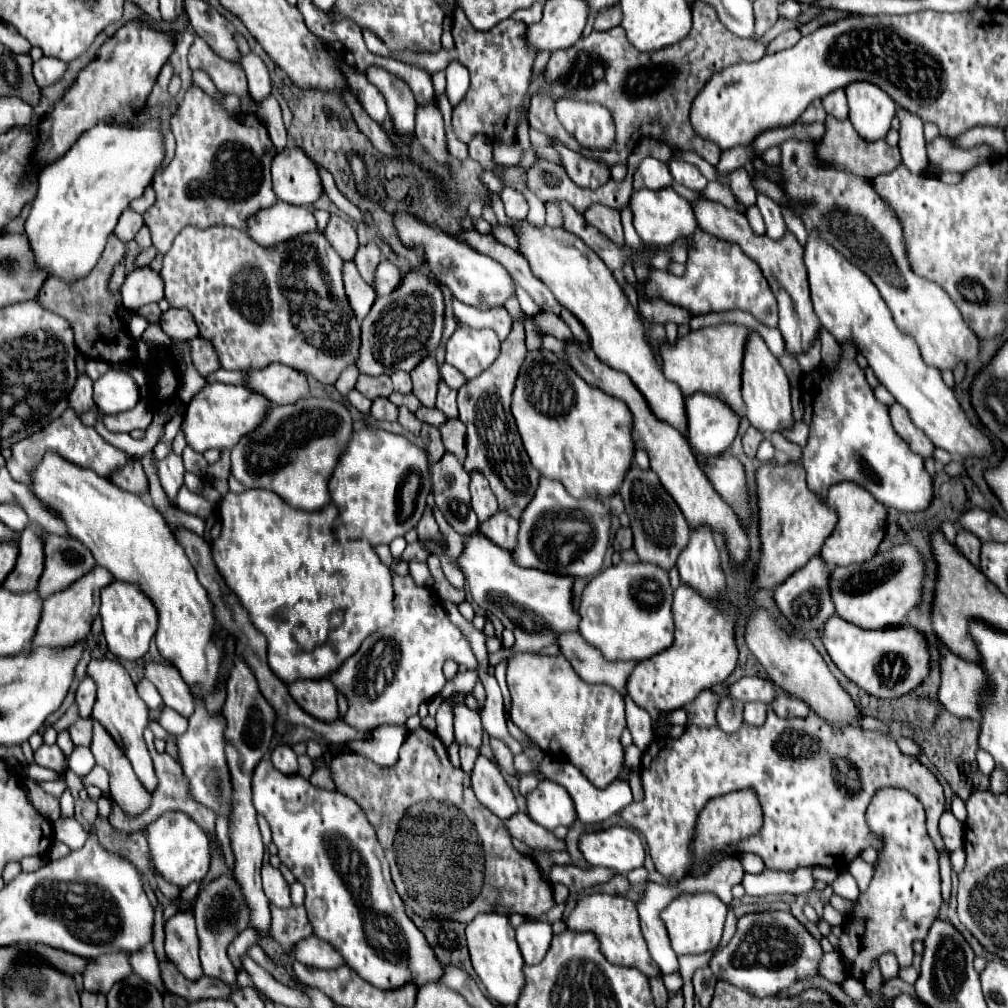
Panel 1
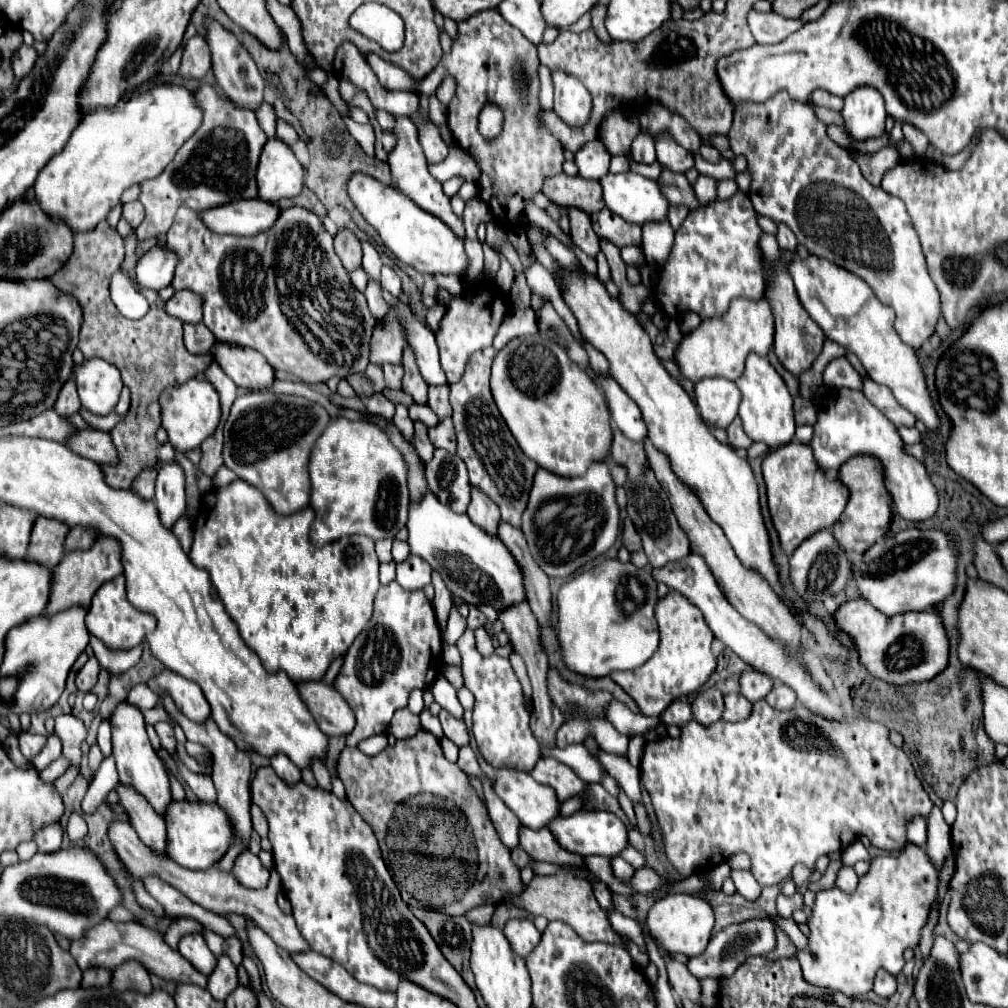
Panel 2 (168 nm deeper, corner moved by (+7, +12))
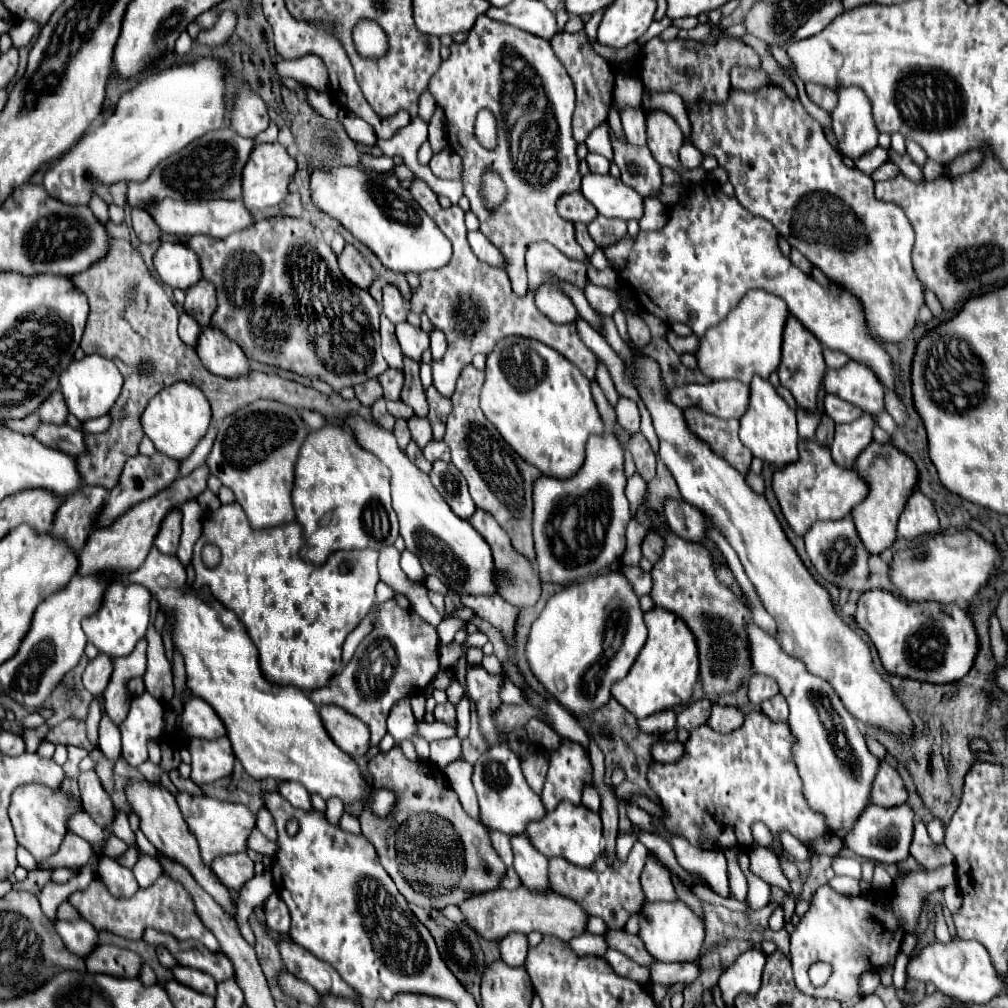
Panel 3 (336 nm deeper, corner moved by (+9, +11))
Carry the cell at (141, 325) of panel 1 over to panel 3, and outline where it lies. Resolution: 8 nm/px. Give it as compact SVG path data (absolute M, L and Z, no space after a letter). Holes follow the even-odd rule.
M221 128L217 132L209 132L201 140L185 146L181 152L169 156L143 182L127 182L127 200L131 206L141 204L141 200L161 200L165 196L185 198L185 200L239 200L241 198L241 168L245 168L245 160L249 160L249 152L253 150L253 140L245 140L237 136L231 128Z

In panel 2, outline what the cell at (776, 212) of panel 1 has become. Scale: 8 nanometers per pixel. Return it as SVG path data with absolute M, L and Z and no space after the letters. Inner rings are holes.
M775 223L777 225L777 243L779 243L779 247L781 249L789 249L789 251L795 251L795 247L797 247L797 239L795 239L795 235L793 235L793 231L787 227L787 225L783 225L783 223Z

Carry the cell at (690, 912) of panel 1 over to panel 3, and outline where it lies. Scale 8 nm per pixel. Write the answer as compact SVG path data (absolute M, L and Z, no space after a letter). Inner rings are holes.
M647 902L641 910L637 936L643 940L645 950L659 962L695 962L703 946L705 924L683 902Z

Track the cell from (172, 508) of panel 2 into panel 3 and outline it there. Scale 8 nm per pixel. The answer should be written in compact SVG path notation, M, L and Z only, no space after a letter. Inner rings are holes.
M173 510L169 512L169 516L165 516L165 524L161 524L161 532L157 534L155 546L159 548L159 552L175 556L179 546L179 536L181 536L181 510Z

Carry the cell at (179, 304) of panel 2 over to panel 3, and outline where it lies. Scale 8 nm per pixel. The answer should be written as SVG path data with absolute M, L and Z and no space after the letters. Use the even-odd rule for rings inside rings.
M201 280L193 288L189 288L187 294L185 294L183 310L189 312L203 328L207 328L209 322L211 322L211 316L217 310L215 286L207 280Z

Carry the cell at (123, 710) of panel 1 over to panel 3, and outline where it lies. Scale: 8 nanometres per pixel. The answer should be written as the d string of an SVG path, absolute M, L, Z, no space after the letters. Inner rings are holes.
M129 780L127 784L127 800L131 802L133 810L139 814L141 818L141 832L147 836L147 840L169 860L185 866L191 876L197 880L197 884L225 910L229 912L233 918L235 918L235 904L229 896L229 888L225 888L217 876L213 876L213 870L209 866L203 864L201 860L201 854L199 854L199 844L195 840L195 836L189 832L179 808L177 808L177 802L173 798L173 794L169 790L165 790L163 786L155 786L151 782L139 782L139 780Z

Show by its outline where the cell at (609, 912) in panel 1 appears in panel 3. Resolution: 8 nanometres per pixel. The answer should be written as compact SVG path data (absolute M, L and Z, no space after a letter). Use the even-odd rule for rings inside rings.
M519 886L515 890L491 890L483 894L475 894L459 904L459 910L463 914L465 926L475 930L485 940L501 940L507 934L521 932L539 932L543 936L555 936L563 942L569 942L571 938L585 932L587 916L581 912L581 906L569 900L567 896L561 896L557 892L545 892L545 894L533 894L527 888Z

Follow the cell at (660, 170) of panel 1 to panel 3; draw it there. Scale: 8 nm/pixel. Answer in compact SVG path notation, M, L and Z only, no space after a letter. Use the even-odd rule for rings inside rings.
M623 108L621 112L621 126L625 138L631 144L645 144L645 112L641 108Z

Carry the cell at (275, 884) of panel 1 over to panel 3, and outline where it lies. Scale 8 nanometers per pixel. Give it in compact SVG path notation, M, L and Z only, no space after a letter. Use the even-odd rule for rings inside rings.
M245 852L233 856L217 856L211 862L211 870L227 888L239 890L249 878L253 878L253 860Z

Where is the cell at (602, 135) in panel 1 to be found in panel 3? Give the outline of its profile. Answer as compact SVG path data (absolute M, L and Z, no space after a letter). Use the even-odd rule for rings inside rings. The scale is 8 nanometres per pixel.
M485 14L477 18L475 26L469 32L467 42L453 44L451 56L441 64L437 74L429 82L429 92L437 100L437 104L443 108L447 116L447 142L449 148L461 156L463 160L463 188L465 196L471 202L471 212L479 218L479 230L487 236L489 242L493 242L499 252L503 254L507 266L505 272L511 280L511 288L517 296L523 296L527 290L527 272L525 272L525 252L535 242L549 242L557 250L561 250L567 258L585 262L585 252L575 240L573 224L567 220L561 220L557 216L557 200L563 194L577 192L581 186L581 174L579 174L579 158L577 158L577 142L571 132L571 116L575 108L575 88L573 80L557 60L553 48L549 48L549 42L529 34L525 30L519 30L515 26L489 20ZM479 110L491 110L497 120L497 148L487 150L479 144L475 138L475 116ZM485 168L493 168L507 184L509 188L509 200L505 202L505 208L497 212L497 216L489 216L485 208L481 208L481 194L477 192L481 172Z

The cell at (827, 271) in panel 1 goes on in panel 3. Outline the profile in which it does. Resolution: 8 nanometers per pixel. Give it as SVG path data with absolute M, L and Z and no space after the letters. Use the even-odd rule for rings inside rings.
M713 182L685 186L681 200L669 208L667 224L661 230L641 230L637 238L625 236L603 248L603 252L617 276L633 286L641 306L665 324L687 324L695 336L703 338L707 328L727 318L745 292L763 288L781 296L791 314L821 344L871 366L885 386L895 388L891 356L869 336L861 302L833 284L825 290L793 266L781 254L779 232L769 220L761 220L741 208L737 198L725 196Z

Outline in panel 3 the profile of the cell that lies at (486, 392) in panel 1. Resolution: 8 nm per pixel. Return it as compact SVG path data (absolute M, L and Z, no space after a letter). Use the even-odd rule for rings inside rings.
M471 364L461 372L457 380L457 388L451 396L453 410L447 418L447 434L445 444L451 450L451 462L461 470L469 484L469 492L477 508L489 512L497 524L507 532L511 544L517 552L521 552L529 562L535 562L535 546L533 546L533 500L531 488L533 482L541 476L541 472L519 458L513 448L499 436L497 428L485 420L479 408L479 392L483 386L485 374L475 370Z

